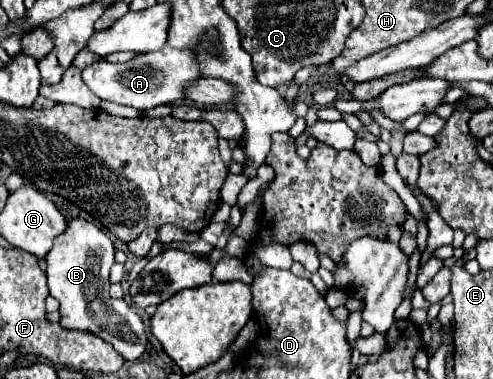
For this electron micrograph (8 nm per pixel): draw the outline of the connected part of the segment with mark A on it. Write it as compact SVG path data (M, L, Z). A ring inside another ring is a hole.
M170 45L154 53L142 53L128 63L108 63L96 61L82 71L82 79L100 99L114 101L118 105L128 105L140 111L154 109L158 105L174 105L184 99L184 89L200 79L198 55L194 51L180 51Z

